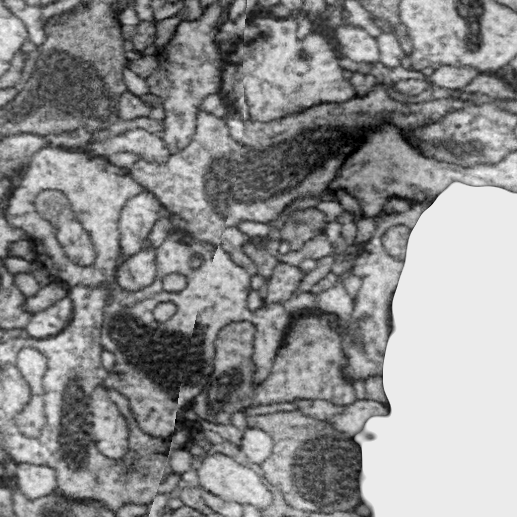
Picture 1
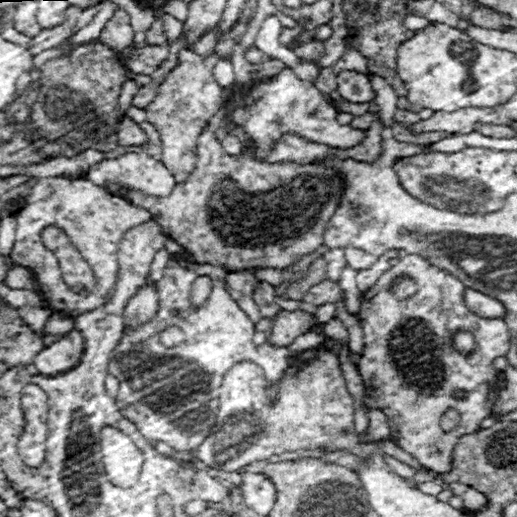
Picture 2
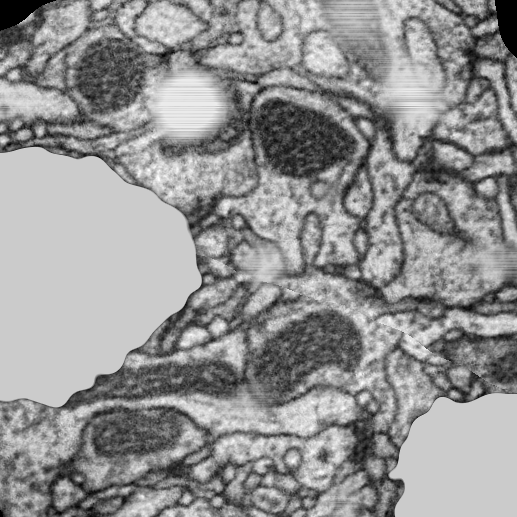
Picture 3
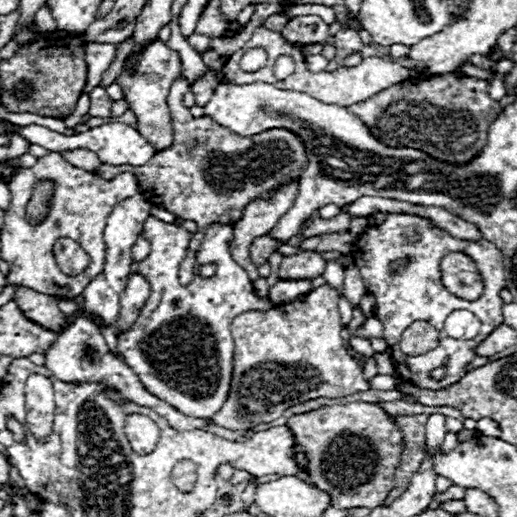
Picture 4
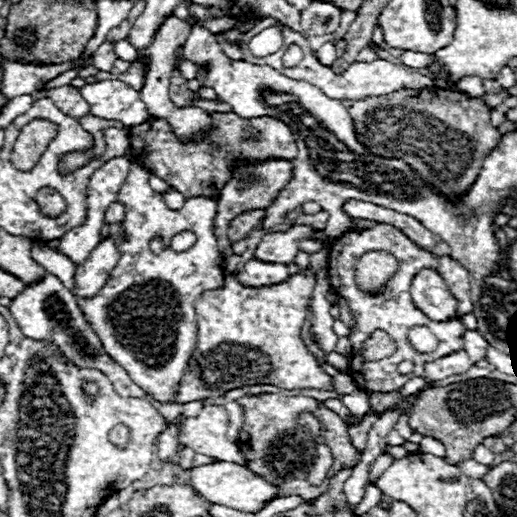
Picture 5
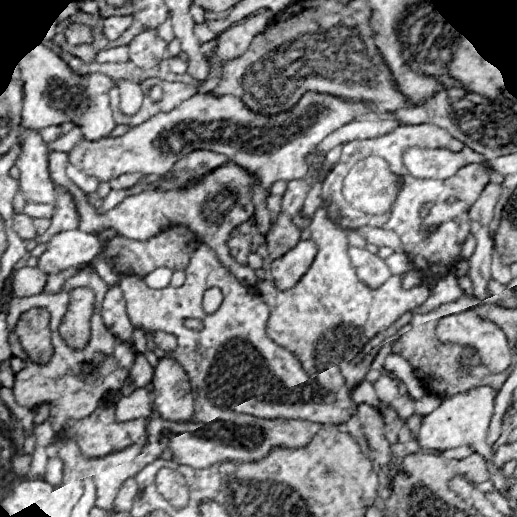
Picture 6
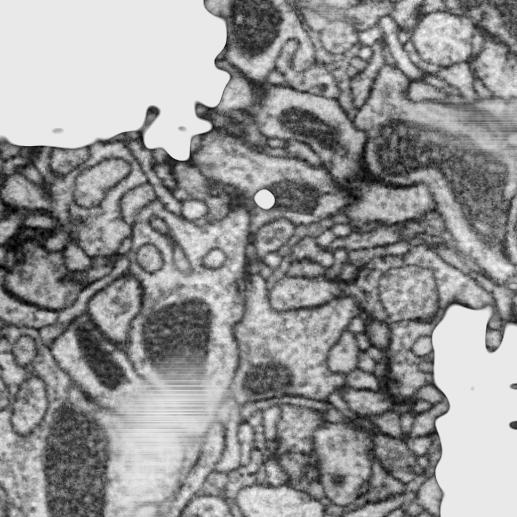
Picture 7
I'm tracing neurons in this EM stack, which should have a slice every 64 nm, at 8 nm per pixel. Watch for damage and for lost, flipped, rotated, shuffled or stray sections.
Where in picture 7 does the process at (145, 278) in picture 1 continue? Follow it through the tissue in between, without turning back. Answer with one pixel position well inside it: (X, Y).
(112, 311)

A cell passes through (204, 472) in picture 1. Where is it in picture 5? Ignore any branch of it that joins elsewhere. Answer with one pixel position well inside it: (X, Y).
(226, 484)

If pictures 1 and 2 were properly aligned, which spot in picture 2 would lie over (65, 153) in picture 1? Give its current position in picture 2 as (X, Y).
(67, 184)

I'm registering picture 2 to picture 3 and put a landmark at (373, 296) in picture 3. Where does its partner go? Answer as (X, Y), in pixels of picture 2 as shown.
(162, 216)

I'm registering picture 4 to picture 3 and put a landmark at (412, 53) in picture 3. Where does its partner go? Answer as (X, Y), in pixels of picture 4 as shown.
(51, 415)

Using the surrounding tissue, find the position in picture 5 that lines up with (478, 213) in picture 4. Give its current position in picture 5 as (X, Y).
(456, 233)

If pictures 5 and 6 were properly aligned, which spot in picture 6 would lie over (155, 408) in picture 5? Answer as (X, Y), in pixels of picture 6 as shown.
(338, 425)

